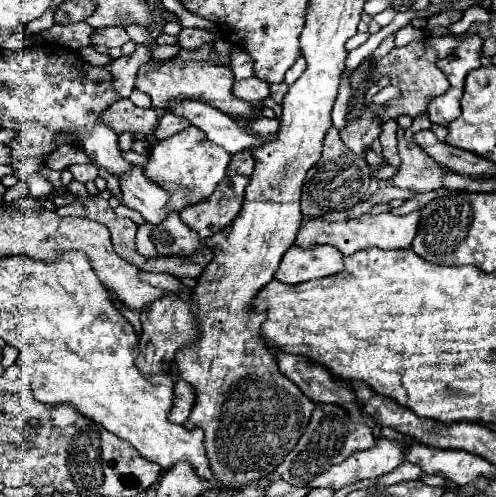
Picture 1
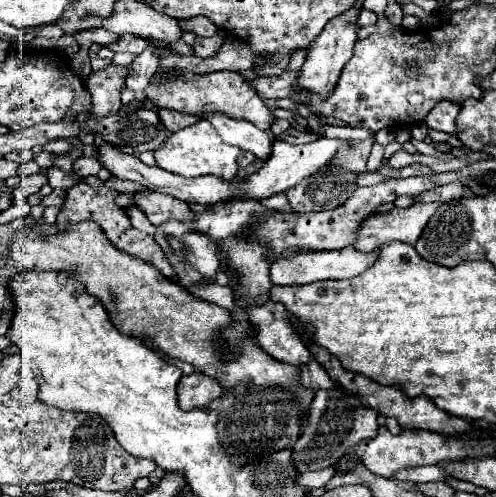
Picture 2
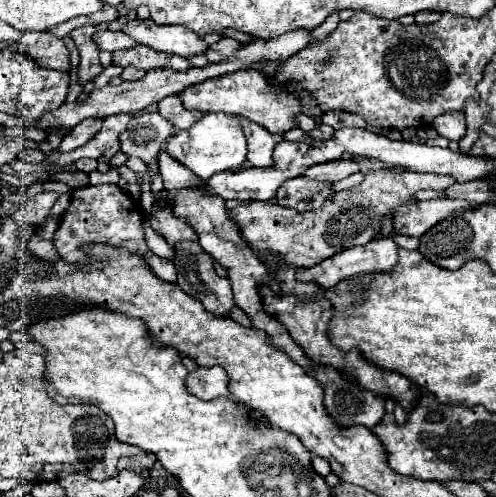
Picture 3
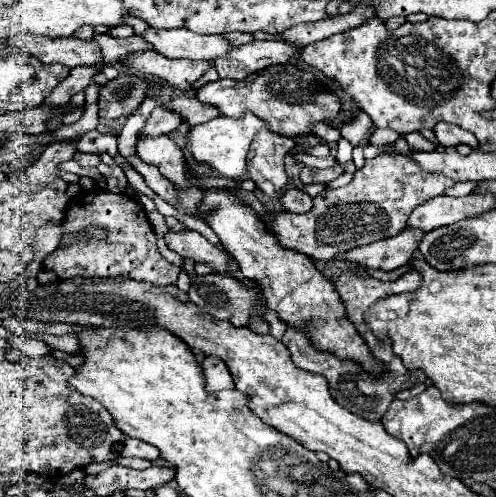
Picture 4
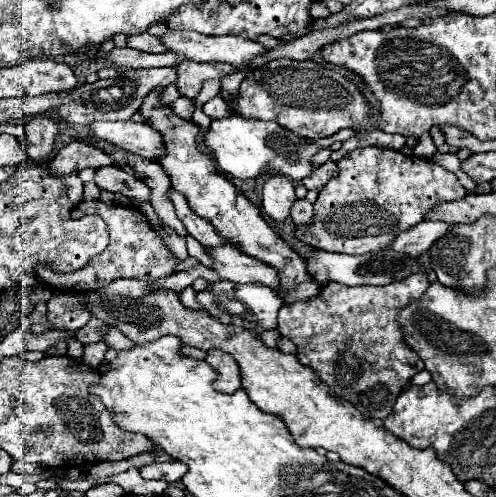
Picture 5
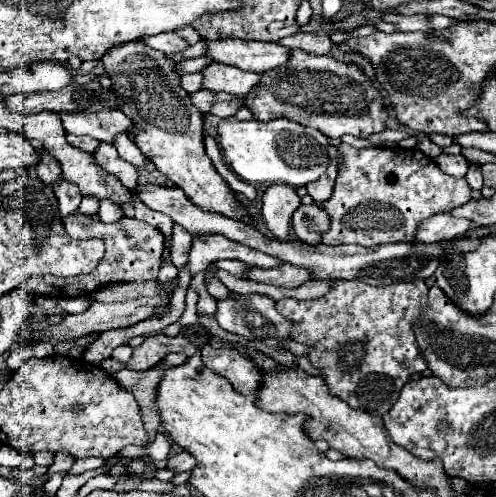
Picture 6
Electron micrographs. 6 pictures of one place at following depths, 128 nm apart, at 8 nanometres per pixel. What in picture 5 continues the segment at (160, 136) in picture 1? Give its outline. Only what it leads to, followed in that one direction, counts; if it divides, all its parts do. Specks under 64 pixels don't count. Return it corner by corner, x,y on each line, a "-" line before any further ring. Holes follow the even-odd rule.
216,96
216,98
212,98
210,102
206,102
206,104
202,106
202,110
204,110
204,114
210,116
210,118
226,118
226,116
230,114
228,104
224,102
222,96

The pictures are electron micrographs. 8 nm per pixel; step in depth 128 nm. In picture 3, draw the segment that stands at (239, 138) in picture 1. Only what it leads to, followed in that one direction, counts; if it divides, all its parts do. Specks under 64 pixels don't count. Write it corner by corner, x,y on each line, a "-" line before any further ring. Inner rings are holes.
238,118
238,122
240,122
240,128
248,140
248,162
250,162
250,166
270,168
274,164
272,150
278,142
282,142
282,136
266,132
262,126
258,126
252,120

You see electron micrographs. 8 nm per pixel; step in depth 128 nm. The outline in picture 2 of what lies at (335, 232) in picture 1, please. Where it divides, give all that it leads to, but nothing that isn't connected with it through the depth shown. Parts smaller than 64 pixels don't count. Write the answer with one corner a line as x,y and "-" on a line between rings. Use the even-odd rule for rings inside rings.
412,204
408,208
392,208
390,212
374,212
360,226
354,248
358,252
370,252
386,242
404,242
414,246
428,218
436,212
438,204

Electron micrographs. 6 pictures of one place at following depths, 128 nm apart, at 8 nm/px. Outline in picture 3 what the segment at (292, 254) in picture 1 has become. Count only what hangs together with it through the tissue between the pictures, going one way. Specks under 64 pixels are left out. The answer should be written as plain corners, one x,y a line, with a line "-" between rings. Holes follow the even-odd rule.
382,238
382,240
372,240
364,246
356,246
356,248
348,248
344,252
338,252
336,256
330,256
328,260
322,260
320,264
312,266
312,268
300,268
296,270
296,280
300,282
316,282
322,288
332,288
336,286
340,280
356,276
356,274
366,274
366,272
388,272
394,268
398,260
398,244
392,238

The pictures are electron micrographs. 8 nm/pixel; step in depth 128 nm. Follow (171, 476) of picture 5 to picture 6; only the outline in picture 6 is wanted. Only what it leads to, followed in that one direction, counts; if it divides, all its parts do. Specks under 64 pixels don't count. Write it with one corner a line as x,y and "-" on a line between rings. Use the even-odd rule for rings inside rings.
180,452
168,460
166,468
172,470
174,474
180,474
180,472
190,472
194,466
196,466
196,460
188,456
188,452

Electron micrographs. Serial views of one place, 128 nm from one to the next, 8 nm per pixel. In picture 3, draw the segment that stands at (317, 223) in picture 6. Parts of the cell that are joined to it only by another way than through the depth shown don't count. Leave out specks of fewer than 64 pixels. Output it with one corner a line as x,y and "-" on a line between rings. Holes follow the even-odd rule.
292,178
284,182
276,192
276,200
280,206
298,212
320,208
320,204
330,196
334,196
330,182
320,182
310,178

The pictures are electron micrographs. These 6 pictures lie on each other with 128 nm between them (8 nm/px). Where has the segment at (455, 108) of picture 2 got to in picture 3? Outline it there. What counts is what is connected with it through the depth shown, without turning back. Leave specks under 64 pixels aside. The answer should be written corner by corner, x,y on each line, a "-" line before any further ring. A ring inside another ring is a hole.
448,112
448,114
440,114
436,116
436,120
432,120
434,130
448,138
448,140
460,140
466,134
466,124
464,124
464,114
462,112

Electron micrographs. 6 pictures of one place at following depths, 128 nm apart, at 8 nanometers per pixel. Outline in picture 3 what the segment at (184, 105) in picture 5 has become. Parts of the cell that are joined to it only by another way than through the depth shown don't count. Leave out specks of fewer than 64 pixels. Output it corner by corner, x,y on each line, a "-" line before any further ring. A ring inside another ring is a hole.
158,112
136,114
126,132
120,134
120,146
126,156
138,156
148,164
150,176
158,172
156,158
164,142
174,134
174,126
164,120

